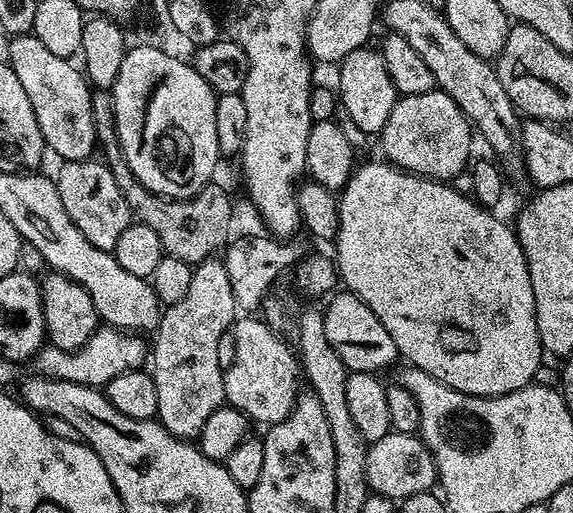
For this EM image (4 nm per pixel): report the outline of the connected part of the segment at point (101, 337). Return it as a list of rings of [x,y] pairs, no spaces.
[[[101,325],[78,351],[64,351],[52,345],[42,346],[35,356],[36,370],[47,379],[75,381],[101,389],[119,373],[139,371],[146,366],[147,343],[141,339],[144,338],[132,331],[121,331],[117,327]]]

